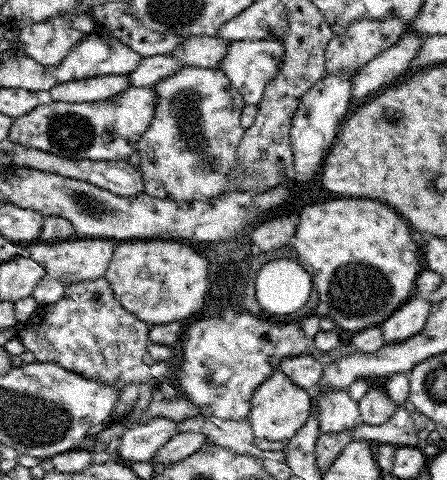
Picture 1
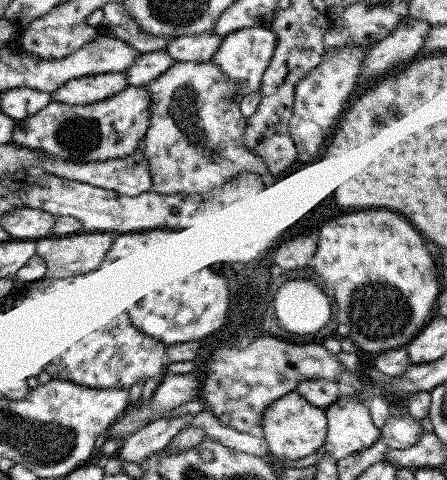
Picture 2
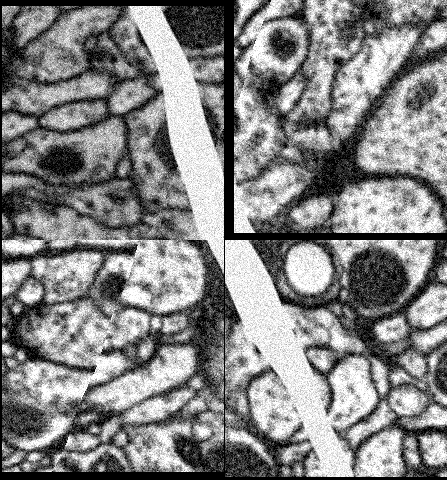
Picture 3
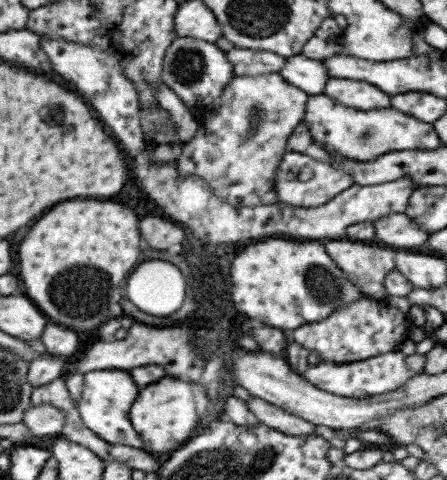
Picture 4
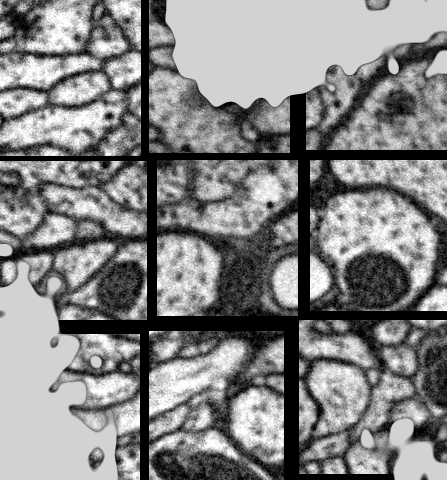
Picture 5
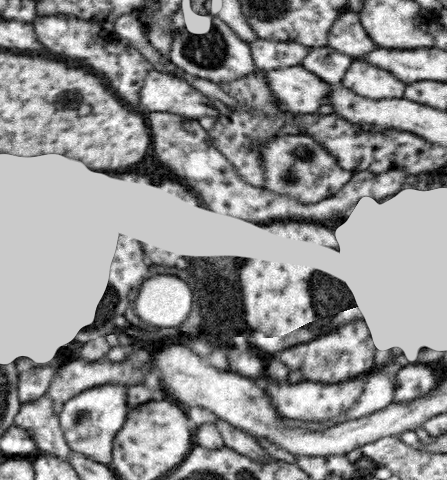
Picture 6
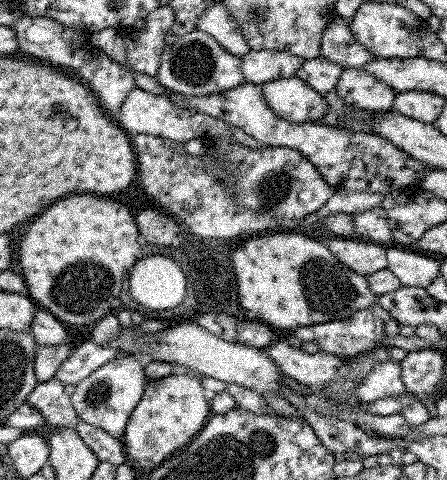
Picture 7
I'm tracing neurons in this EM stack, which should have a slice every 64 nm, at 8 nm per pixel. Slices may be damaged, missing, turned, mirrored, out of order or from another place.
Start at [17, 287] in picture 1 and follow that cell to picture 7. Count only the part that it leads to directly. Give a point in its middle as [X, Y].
[416, 270]

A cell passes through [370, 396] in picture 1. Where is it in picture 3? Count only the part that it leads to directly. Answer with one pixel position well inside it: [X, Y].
[408, 400]

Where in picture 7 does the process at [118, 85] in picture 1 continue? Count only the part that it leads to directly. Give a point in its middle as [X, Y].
[359, 89]

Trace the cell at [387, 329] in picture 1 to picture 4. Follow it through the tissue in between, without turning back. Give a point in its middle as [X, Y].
[14, 315]

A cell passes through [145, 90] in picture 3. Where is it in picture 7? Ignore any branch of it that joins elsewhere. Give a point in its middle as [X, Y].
[321, 75]

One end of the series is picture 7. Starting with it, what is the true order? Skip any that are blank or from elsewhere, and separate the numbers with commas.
7, 6, 5, 4, 3, 2, 1

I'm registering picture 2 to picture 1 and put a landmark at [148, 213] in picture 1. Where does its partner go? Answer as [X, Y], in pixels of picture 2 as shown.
[149, 208]

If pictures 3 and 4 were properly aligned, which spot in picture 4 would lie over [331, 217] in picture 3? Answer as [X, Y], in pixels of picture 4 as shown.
[141, 239]

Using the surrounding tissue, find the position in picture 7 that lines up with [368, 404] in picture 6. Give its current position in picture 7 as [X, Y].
[383, 382]

